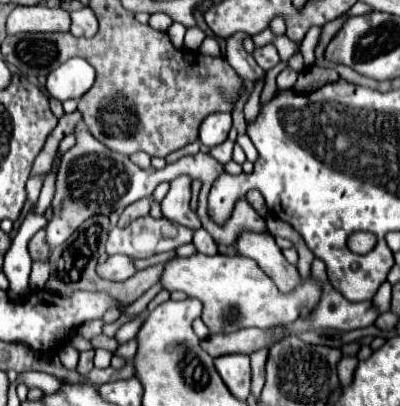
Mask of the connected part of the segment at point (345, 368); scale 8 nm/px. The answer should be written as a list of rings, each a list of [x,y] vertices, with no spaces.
[[[343,357],[343,359],[339,361],[337,371],[339,371],[339,381],[341,381],[341,385],[347,385],[347,383],[351,381],[351,375],[353,375],[357,363],[359,363],[357,357]]]

